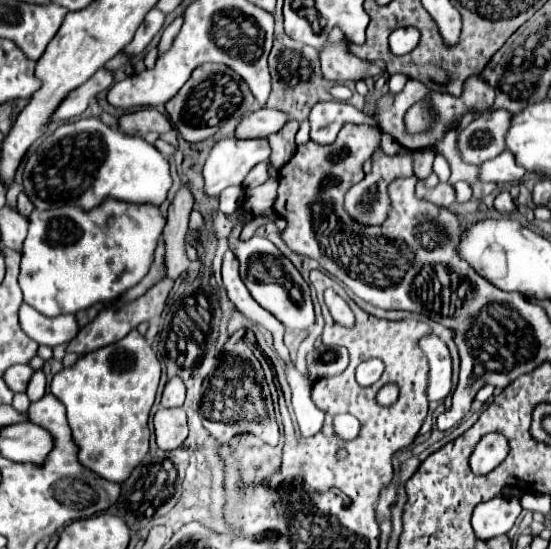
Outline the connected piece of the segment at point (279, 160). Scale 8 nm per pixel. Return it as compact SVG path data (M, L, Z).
M289 121L279 133L269 135L269 143L271 143L271 165L275 167L275 171L279 171L279 167L283 167L293 155L295 155L295 133L299 129L297 121Z

